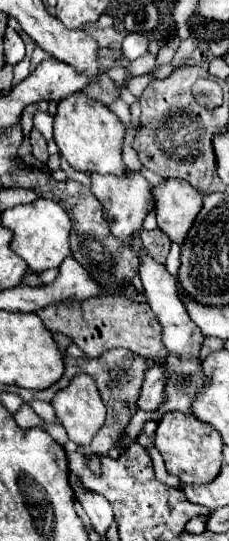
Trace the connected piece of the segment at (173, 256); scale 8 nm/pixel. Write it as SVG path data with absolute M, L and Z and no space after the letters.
M171 242L171 249L167 256L165 266L168 267L168 270L172 274L176 274L176 276L178 276L178 266L180 266L180 254L180 245L176 242Z

